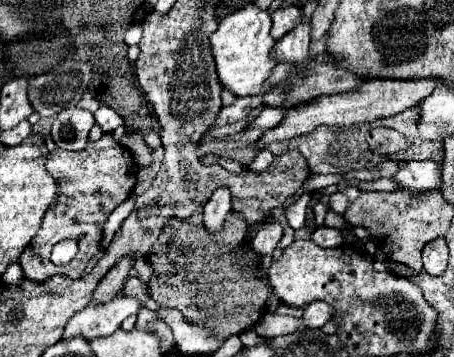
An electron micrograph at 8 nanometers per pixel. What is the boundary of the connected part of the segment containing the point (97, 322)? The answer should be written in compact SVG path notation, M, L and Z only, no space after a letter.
M119 294L105 304L91 302L67 322L63 338L71 338L77 334L85 336L87 340L111 336L121 326L121 322L127 316L137 314L137 310L139 310L139 302L125 294Z

